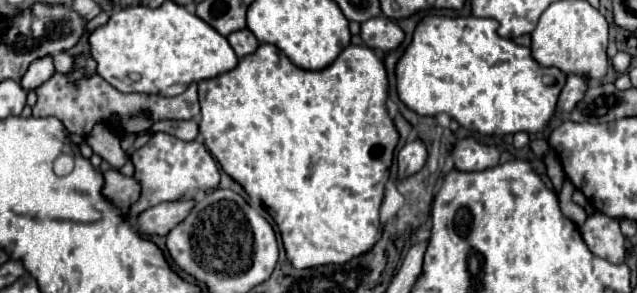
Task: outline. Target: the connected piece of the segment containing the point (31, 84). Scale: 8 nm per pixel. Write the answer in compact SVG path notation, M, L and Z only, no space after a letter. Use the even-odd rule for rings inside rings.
M51 56L35 60L29 66L27 74L23 76L23 88L25 90L37 90L37 86L45 84L53 74L55 74L55 68L53 68L53 58Z

